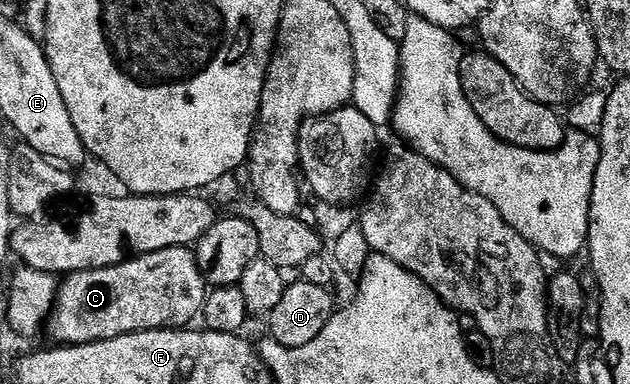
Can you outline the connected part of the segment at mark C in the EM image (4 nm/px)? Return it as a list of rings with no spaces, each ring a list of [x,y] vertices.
[[[152,252],[124,260],[119,266],[103,270],[85,270],[71,274],[59,285],[58,296],[49,312],[48,330],[58,344],[86,346],[109,338],[119,338],[137,330],[165,330],[186,328],[199,317],[208,287],[198,270],[198,259],[190,252]]]

